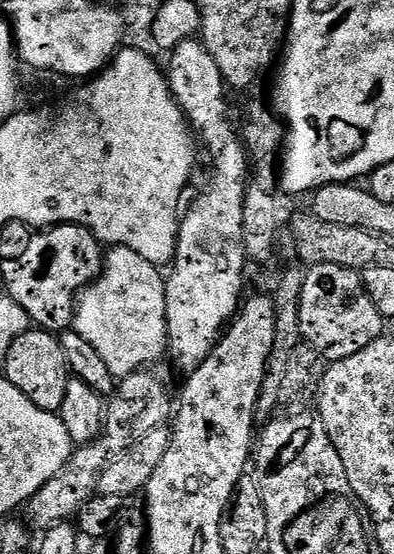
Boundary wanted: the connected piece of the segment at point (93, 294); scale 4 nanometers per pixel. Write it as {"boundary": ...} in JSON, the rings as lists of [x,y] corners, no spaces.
{"boundary":[[[116,246],[105,252],[105,266],[100,276],[88,284],[82,292],[77,293],[73,309],[72,331],[87,340],[107,364],[107,370],[114,378],[130,376],[132,372],[140,372],[142,368],[156,365],[156,360],[166,355],[169,346],[167,334],[167,312],[165,306],[165,276],[158,265],[147,262],[147,258],[139,258],[135,250],[127,250]]]}

